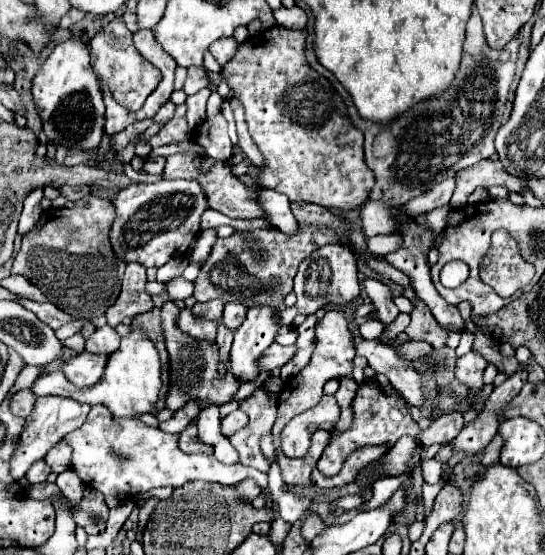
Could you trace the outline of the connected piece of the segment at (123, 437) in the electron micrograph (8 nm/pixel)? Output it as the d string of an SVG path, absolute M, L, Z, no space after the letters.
M92 406L86 422L64 440L72 448L72 470L76 470L80 480L88 488L116 500L126 500L160 486L176 488L194 480L236 486L242 480L252 478L262 490L268 486L268 476L260 470L240 464L226 466L206 454L184 454L178 448L178 434L162 432L140 420L116 420L106 406Z

